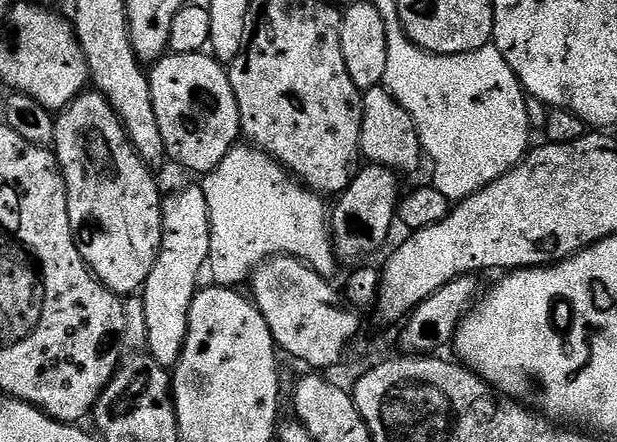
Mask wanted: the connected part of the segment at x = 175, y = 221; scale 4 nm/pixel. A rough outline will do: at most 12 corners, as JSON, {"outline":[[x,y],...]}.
{"outline":[[200,185],[164,197],[141,291],[149,355],[174,367],[210,254]]}

